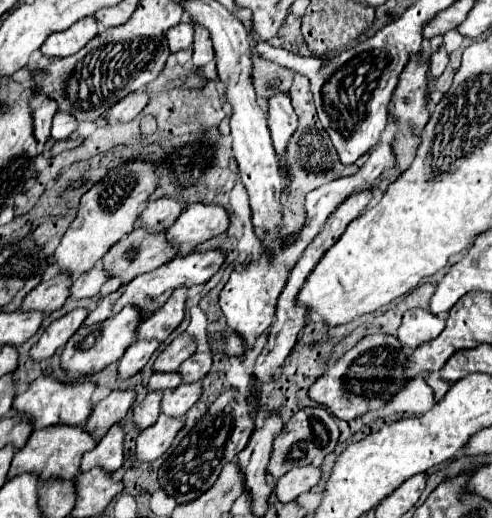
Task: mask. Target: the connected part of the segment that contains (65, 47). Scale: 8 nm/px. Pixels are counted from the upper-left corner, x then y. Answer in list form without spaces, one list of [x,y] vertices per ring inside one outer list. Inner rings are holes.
[[[83,17],[75,25],[71,25],[67,31],[53,33],[47,37],[47,41],[41,45],[41,53],[45,57],[69,57],[85,47],[95,35],[99,33],[99,25],[93,17]]]

